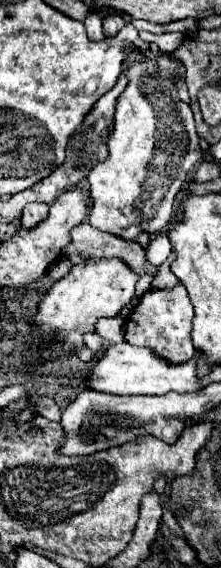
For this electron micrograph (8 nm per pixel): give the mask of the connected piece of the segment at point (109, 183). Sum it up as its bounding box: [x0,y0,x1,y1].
[88,60,202,240]

